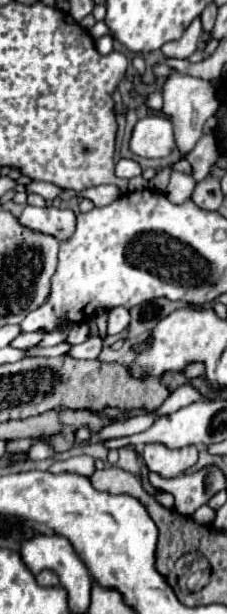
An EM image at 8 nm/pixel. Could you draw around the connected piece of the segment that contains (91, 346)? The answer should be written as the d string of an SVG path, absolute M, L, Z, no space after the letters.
M89 337L85 343L73 345L65 355L73 359L95 359L101 351L101 345L103 345L101 337Z

